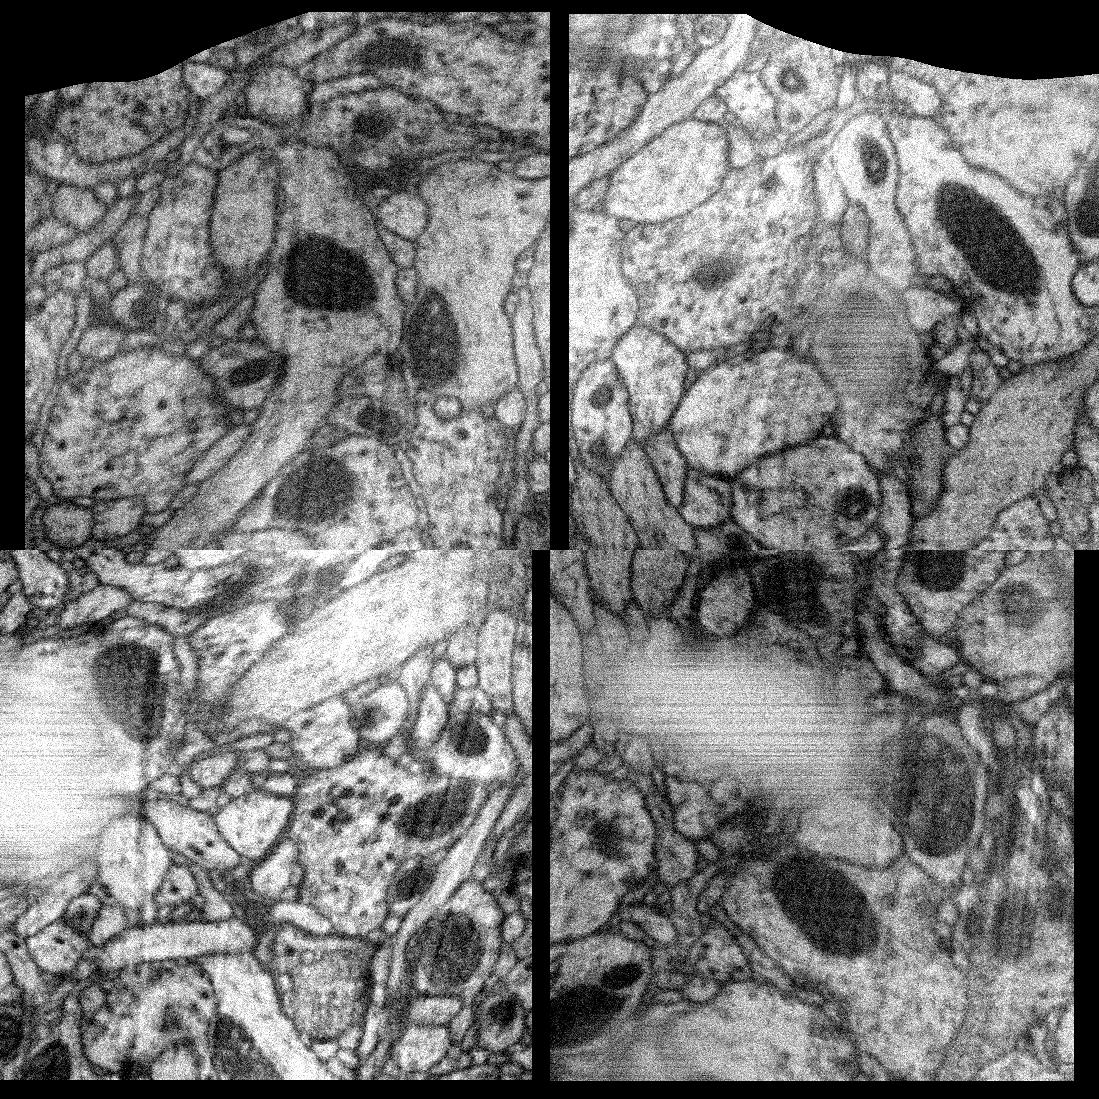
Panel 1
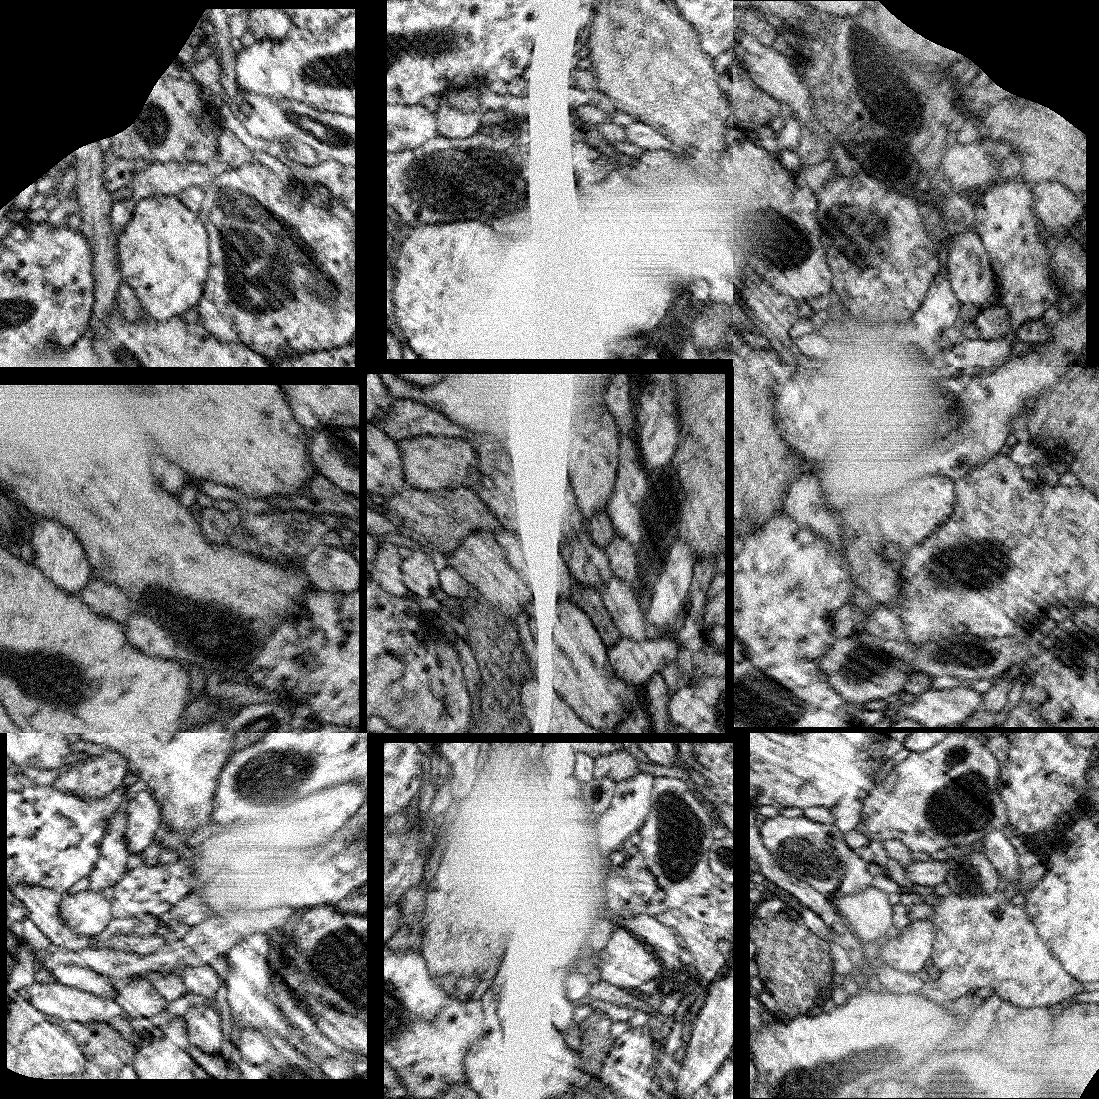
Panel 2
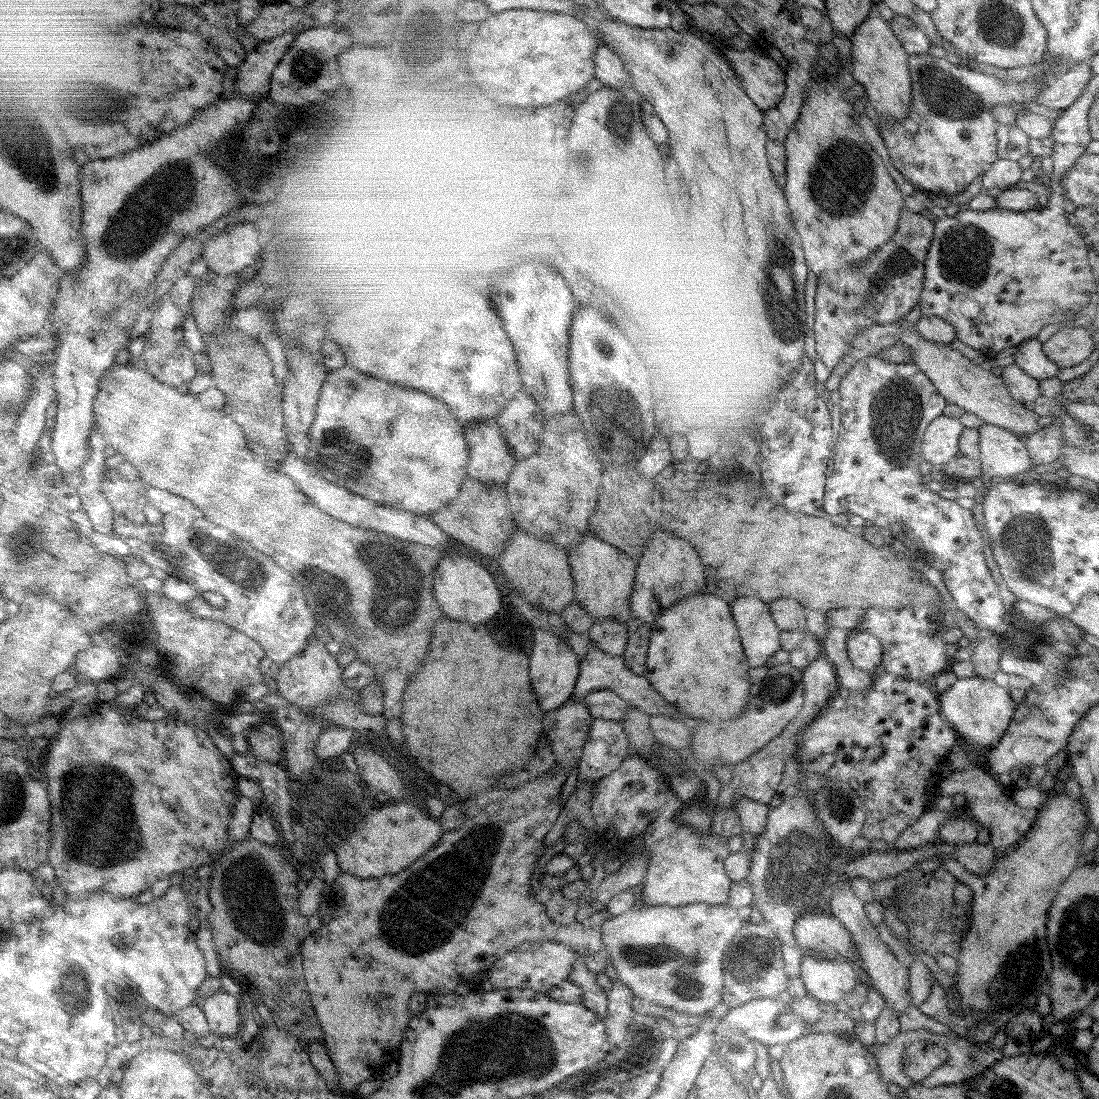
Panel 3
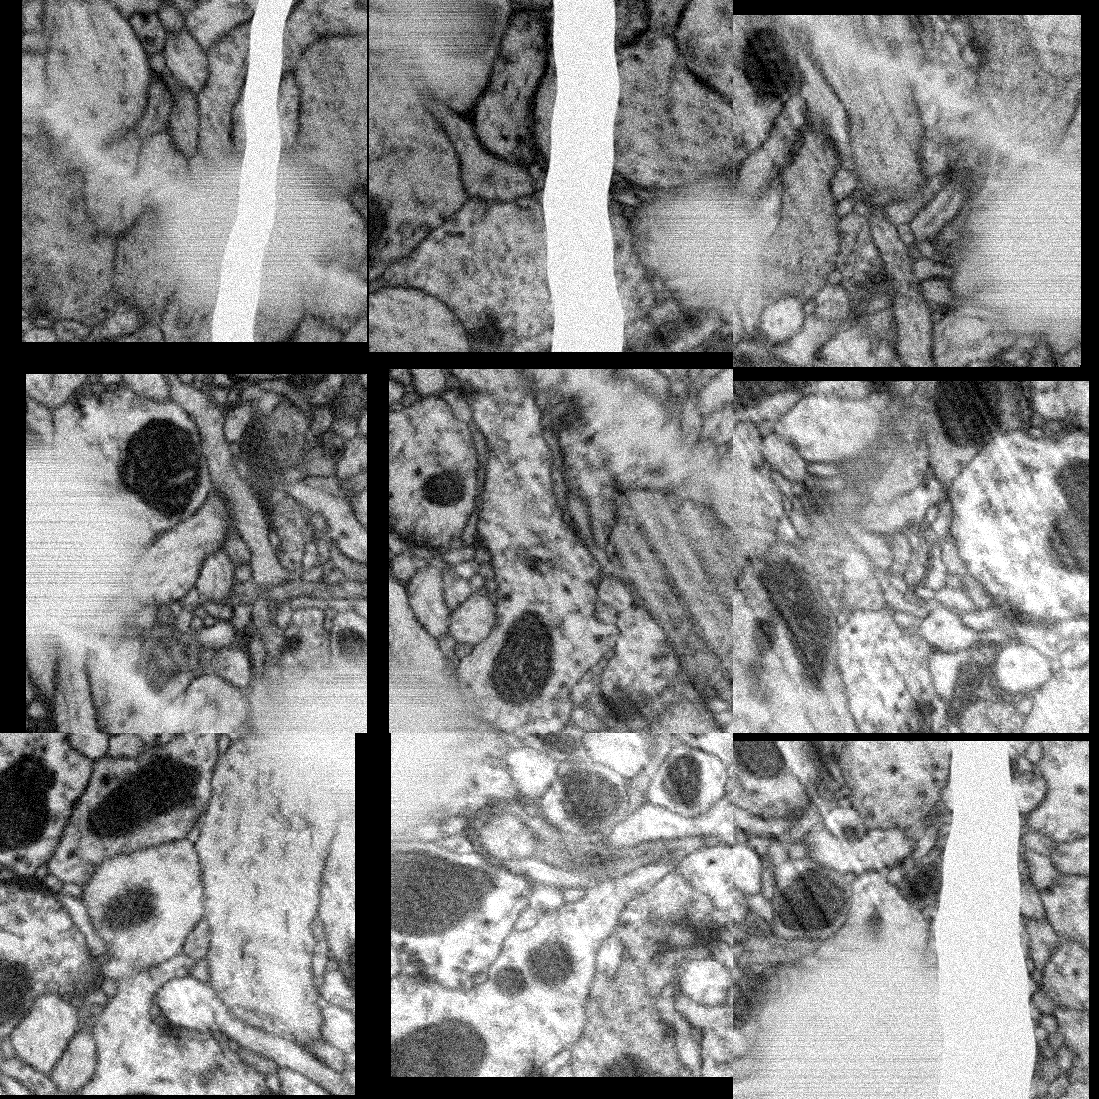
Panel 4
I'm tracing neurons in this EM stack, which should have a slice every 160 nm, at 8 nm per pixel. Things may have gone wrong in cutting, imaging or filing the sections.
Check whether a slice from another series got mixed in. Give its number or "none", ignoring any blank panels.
none

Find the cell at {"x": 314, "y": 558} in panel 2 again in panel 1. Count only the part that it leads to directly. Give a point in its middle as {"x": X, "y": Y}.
{"x": 511, "y": 409}

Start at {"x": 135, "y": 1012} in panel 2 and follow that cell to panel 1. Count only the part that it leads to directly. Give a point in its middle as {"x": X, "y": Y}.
{"x": 2, "y": 573}

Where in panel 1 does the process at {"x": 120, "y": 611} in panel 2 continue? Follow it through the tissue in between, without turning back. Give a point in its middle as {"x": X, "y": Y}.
{"x": 402, "y": 253}

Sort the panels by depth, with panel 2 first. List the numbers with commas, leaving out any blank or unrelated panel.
2, 1, 3, 4

